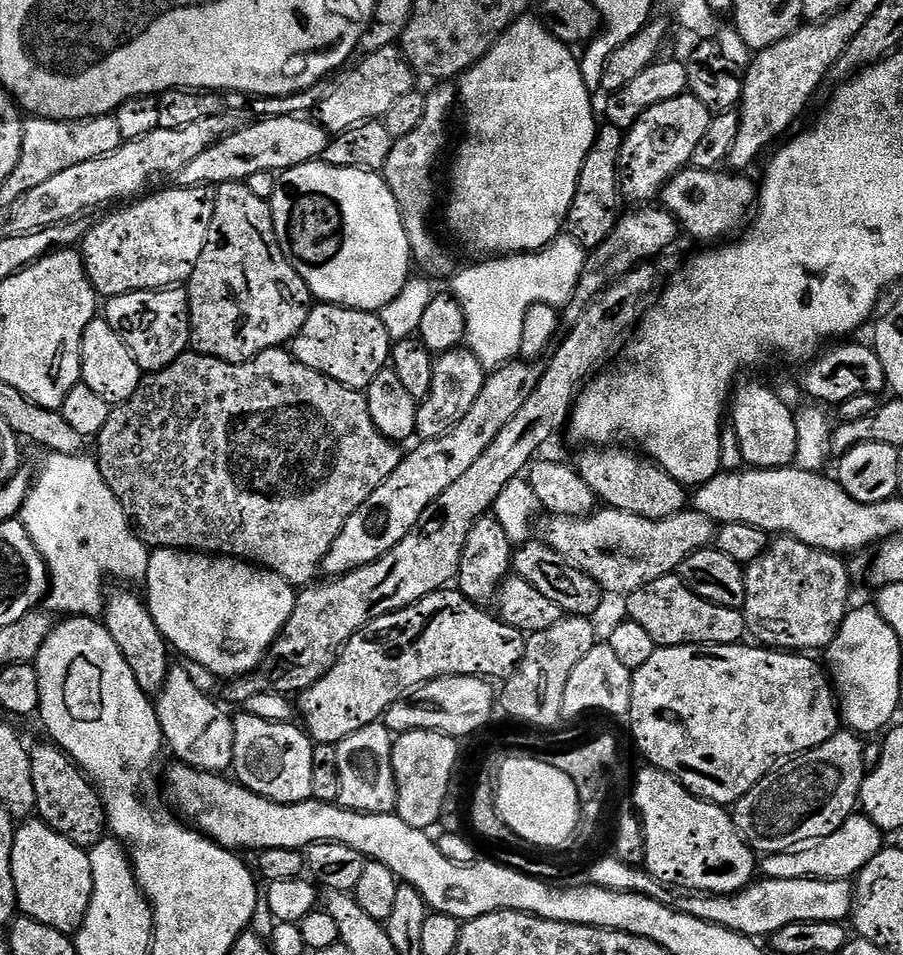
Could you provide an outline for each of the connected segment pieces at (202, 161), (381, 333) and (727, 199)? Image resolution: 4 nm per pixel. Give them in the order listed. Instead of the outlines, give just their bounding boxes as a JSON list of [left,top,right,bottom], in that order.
[[178,114,330,188],[290,303,390,390],[663,166,758,245]]

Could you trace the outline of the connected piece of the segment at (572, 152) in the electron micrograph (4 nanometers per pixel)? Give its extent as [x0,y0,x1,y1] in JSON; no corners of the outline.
[448,14,598,254]

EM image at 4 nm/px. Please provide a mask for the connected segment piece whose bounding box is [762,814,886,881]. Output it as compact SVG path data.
M853 814L834 834L807 846L788 848L784 852L765 855L762 872L770 880L847 880L851 881L885 847L886 836L863 814Z

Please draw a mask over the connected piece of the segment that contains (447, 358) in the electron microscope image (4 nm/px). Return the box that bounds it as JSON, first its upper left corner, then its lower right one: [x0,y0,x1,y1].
[415,346,486,440]

